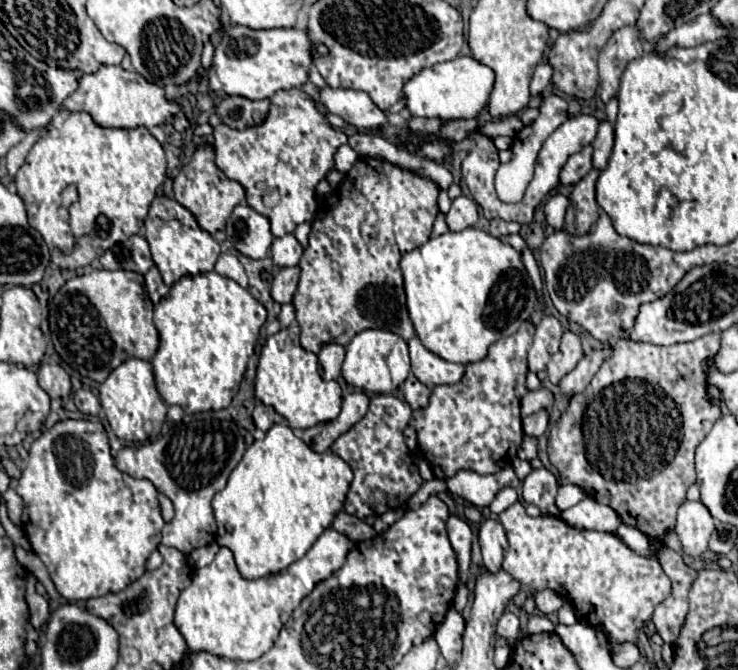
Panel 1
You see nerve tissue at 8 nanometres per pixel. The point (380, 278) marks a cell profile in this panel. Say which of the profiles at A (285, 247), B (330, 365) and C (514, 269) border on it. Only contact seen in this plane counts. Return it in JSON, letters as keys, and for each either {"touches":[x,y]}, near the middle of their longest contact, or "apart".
{"A":{"touches":[301,255]},"B":{"touches":[329,343]},"C":{"touches":[403,283]}}

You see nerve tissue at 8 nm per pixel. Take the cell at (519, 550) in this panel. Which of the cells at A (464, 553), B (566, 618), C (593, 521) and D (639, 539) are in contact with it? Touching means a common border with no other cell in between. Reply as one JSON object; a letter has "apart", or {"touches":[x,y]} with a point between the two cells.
{"A":"apart","B":{"touches":[574,610]},"C":{"touches":[583,528]},"D":{"touches":[630,547]}}

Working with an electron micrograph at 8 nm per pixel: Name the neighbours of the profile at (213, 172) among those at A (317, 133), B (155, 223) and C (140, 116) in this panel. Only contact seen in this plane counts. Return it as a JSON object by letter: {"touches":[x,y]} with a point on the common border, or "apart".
{"A":{"touches":[224,172]},"B":{"touches":[192,215]},"C":"apart"}

